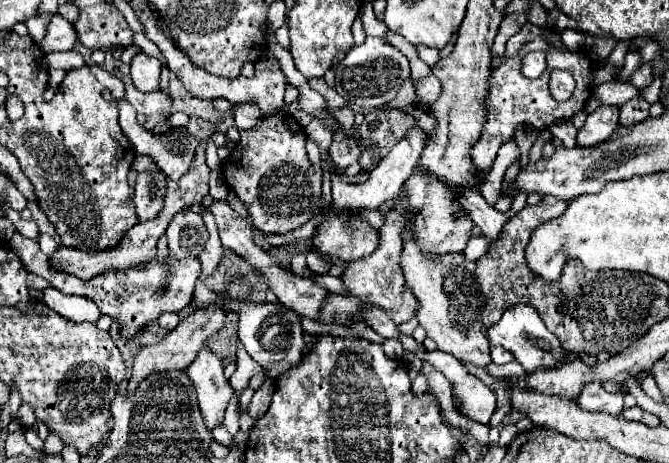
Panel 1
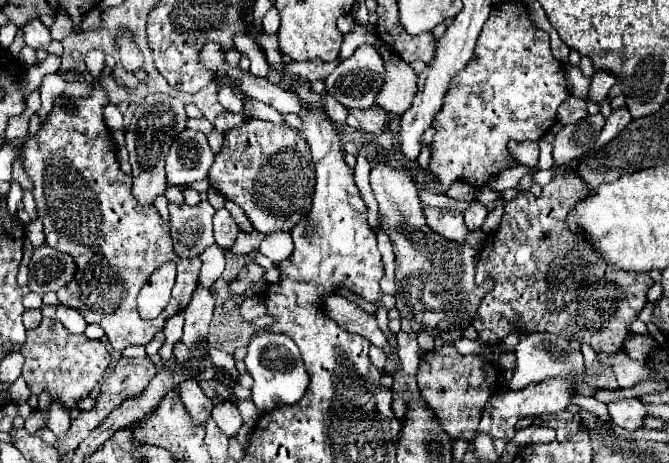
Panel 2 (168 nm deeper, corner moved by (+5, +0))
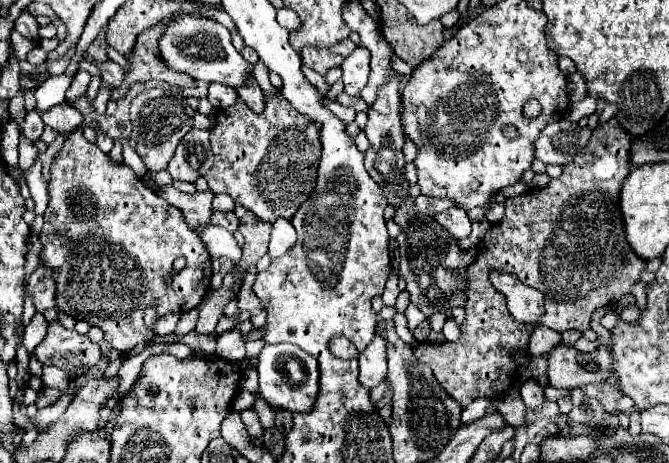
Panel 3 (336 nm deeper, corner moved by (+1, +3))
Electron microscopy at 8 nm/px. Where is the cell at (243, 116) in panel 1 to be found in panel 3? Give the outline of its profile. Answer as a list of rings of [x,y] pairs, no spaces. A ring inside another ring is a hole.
[[[213,82],[209,86],[209,94],[207,94],[207,100],[213,104],[215,110],[219,108],[229,108],[237,102],[237,92],[231,90],[231,86],[223,86],[219,82]]]

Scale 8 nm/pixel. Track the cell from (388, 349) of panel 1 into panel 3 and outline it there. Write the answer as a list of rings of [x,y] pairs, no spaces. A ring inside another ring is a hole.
[[[375,332],[371,344],[359,354],[359,382],[365,388],[375,388],[385,380],[387,374],[387,342]]]

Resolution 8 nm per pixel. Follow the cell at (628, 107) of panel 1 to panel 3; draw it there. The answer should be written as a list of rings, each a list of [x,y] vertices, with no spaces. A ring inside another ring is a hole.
[[[611,118],[607,124],[601,124],[601,126],[597,126],[597,128],[593,130],[591,140],[589,140],[587,146],[581,150],[581,154],[577,154],[577,156],[573,158],[573,162],[565,164],[565,166],[563,166],[563,174],[561,174],[559,178],[551,180],[549,186],[545,186],[545,188],[533,188],[533,190],[529,190],[529,192],[525,192],[525,194],[521,194],[521,196],[515,196],[515,198],[505,200],[505,216],[503,216],[503,220],[501,220],[499,224],[493,224],[493,226],[487,230],[487,234],[483,236],[481,244],[479,244],[479,252],[477,252],[477,256],[475,256],[475,262],[467,268],[465,320],[463,320],[463,324],[461,324],[461,336],[459,336],[457,344],[453,344],[453,342],[443,342],[443,344],[417,342],[417,344],[413,346],[413,354],[415,354],[421,362],[425,362],[425,364],[431,366],[431,370],[433,370],[437,382],[439,382],[439,384],[447,390],[447,394],[449,394],[451,398],[455,398],[461,406],[471,404],[475,398],[495,398],[495,394],[505,392],[505,390],[513,384],[515,372],[519,370],[519,362],[517,362],[513,356],[517,354],[517,350],[527,350],[527,338],[529,338],[529,336],[527,336],[527,334],[529,334],[529,332],[527,332],[527,326],[525,326],[525,324],[519,324],[519,322],[509,314],[505,296],[503,296],[499,290],[495,290],[495,286],[493,286],[491,280],[489,280],[491,270],[501,270],[501,272],[517,274],[523,284],[527,284],[527,286],[539,290],[539,292],[545,296],[545,316],[543,316],[545,326],[549,326],[549,328],[553,328],[553,330],[557,330],[557,332],[565,332],[565,330],[571,330],[571,328],[575,328],[575,330],[579,330],[579,332],[585,332],[585,330],[589,328],[591,314],[593,314],[597,308],[601,308],[601,306],[605,306],[605,304],[609,304],[609,302],[615,302],[615,300],[619,300],[621,296],[625,296],[625,294],[631,292],[631,286],[639,280],[639,272],[645,268],[645,262],[635,256],[635,252],[631,250],[631,246],[629,246],[629,242],[627,242],[625,232],[623,232],[623,216],[621,216],[621,210],[619,210],[619,194],[621,194],[621,188],[623,188],[623,180],[625,180],[627,174],[631,172],[629,160],[631,160],[631,138],[629,138],[627,132],[617,124],[617,120]]]

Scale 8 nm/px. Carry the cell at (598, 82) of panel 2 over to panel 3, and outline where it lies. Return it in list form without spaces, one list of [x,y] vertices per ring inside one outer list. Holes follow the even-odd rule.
[[[587,96],[587,98],[581,100],[581,102],[571,104],[571,108],[569,108],[569,120],[571,120],[571,122],[579,122],[581,118],[591,116],[591,114],[595,112],[595,106],[597,106],[597,100],[591,98],[591,96]]]

